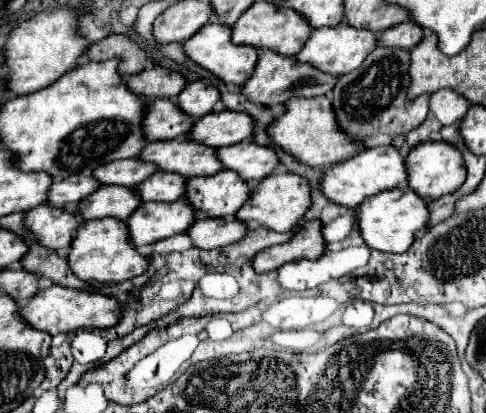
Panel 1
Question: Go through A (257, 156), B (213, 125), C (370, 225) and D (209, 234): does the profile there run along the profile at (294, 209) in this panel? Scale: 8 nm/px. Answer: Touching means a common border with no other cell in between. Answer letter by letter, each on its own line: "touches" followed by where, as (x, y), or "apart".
A: touches (267, 176)
B: apart
C: apart
D: touches (241, 220)

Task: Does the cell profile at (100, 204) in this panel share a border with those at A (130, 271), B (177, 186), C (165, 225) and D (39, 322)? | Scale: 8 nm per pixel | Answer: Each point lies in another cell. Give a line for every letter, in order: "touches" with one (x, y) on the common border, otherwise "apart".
A: touches (105, 217)
B: touches (139, 195)
C: touches (132, 211)
D: apart

